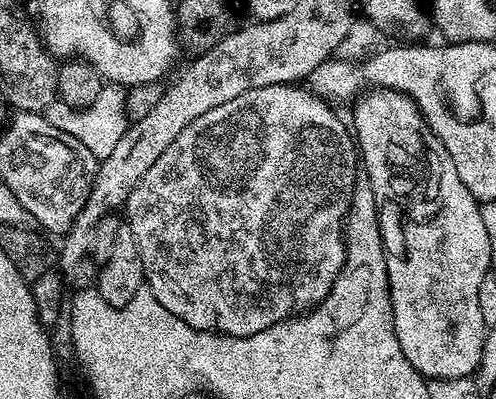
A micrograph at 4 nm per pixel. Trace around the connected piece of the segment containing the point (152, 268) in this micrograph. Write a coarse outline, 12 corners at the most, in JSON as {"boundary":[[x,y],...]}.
{"boundary":[[297,84],[204,111],[132,187],[145,284],[247,337],[346,262],[360,154]]}

